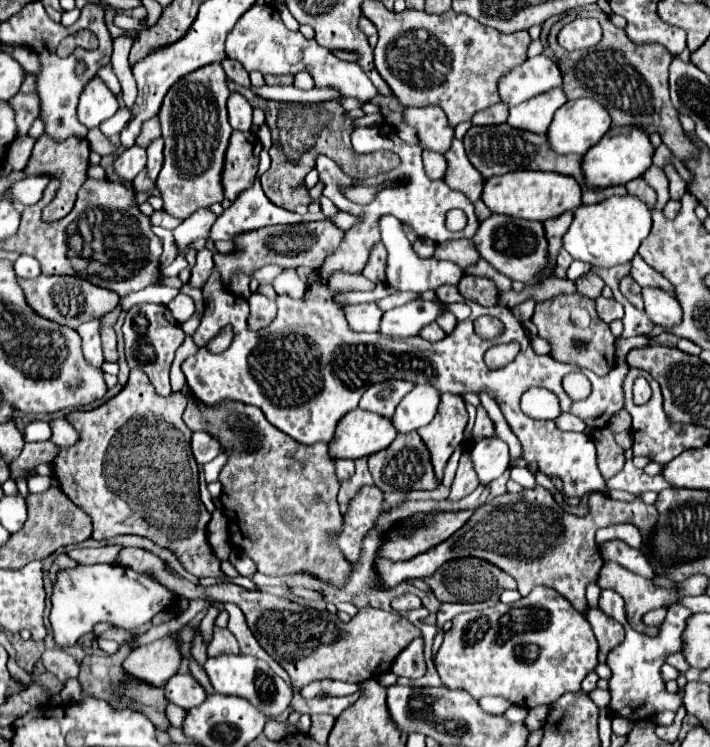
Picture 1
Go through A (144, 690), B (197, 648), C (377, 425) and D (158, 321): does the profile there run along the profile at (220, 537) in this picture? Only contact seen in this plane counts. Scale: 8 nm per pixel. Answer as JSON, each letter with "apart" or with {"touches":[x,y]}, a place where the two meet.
{"A":"apart","B":"apart","C":"apart","D":"apart"}

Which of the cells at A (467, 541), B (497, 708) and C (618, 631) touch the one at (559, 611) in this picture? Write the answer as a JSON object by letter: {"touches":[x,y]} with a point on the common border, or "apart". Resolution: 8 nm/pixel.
{"A":{"touches":[558,594]},"B":{"touches":[498,696]},"C":{"touches":[594,636]}}

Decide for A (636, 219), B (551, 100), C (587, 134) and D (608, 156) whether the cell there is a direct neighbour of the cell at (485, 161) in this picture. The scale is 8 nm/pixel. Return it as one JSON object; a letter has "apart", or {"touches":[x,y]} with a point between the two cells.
{"A":{"touches":[604,199]},"B":{"touches":[524,129]},"C":{"touches":[557,152]},"D":{"touches":[594,187]}}

